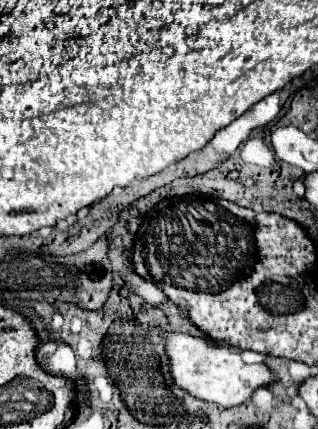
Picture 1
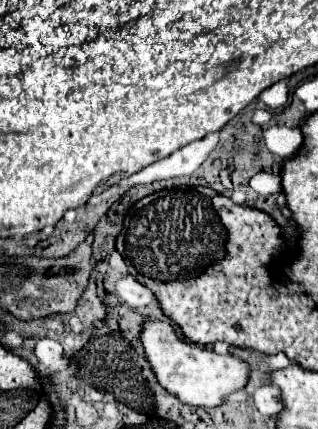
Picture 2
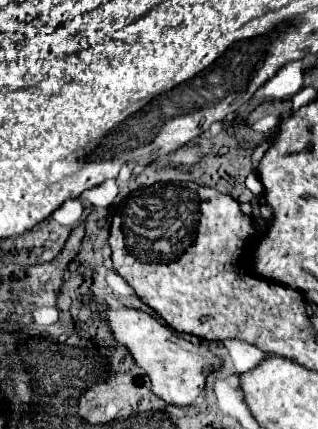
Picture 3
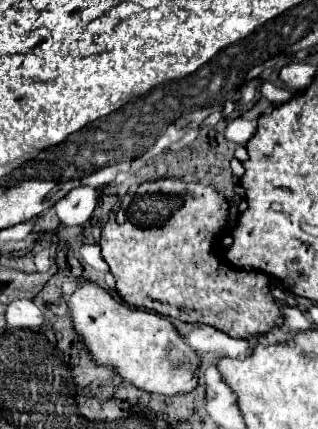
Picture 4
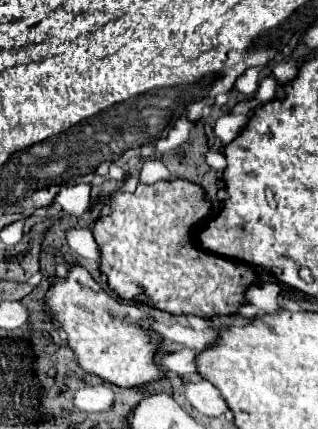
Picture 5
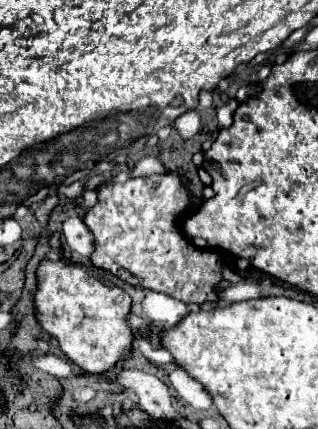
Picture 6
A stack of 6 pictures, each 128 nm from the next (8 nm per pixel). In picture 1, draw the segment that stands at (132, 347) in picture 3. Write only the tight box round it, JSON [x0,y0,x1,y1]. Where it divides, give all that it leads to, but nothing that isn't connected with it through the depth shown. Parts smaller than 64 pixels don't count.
[162,334,278,408]

